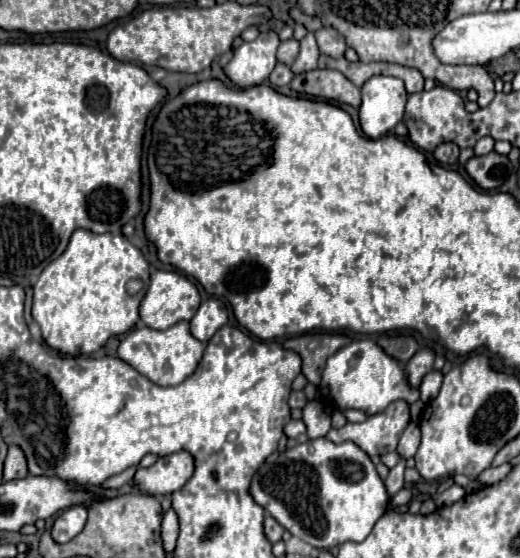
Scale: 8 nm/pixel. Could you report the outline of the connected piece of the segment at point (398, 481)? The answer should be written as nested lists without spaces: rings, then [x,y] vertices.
[[[400,460],[400,462],[390,470],[388,478],[384,480],[386,490],[388,490],[388,494],[390,494],[390,496],[394,496],[394,494],[404,486],[404,468],[406,468],[406,462],[404,462],[404,460]]]

